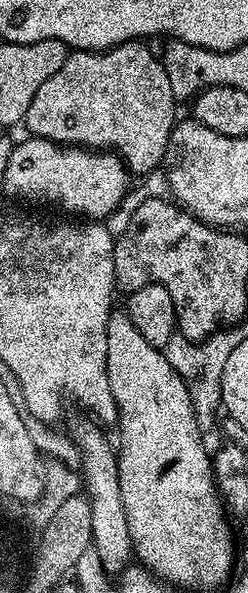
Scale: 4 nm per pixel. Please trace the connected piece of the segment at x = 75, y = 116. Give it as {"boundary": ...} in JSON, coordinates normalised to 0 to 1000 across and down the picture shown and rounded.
{"boundary":[[[516,69],[415,86],[290,86],[266,106],[137,153],[137,169],[89,211],[133,233],[222,238],[254,246],[319,246],[375,255],[464,255],[496,266],[520,293],[593,295],[649,283],[694,214],[718,202],[710,162],[685,153],[657,101],[565,69]]]}

